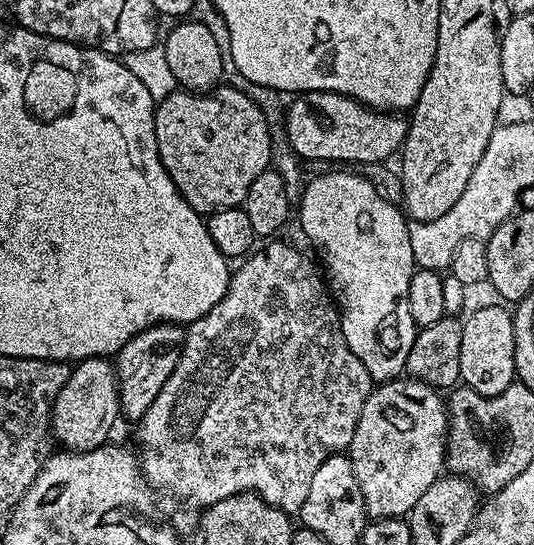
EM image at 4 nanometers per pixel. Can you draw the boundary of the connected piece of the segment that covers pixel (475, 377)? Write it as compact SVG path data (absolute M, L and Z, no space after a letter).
M496 304L500 305L484 305L463 318L462 352L458 354L460 381L487 397L504 393L517 380L514 313L507 304Z

